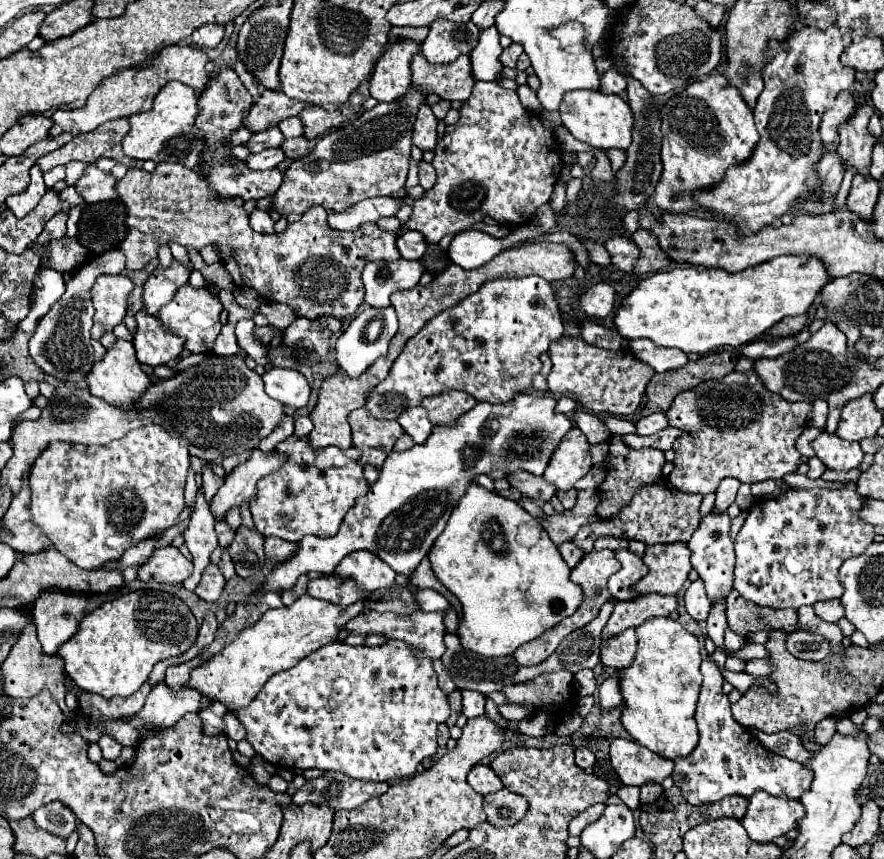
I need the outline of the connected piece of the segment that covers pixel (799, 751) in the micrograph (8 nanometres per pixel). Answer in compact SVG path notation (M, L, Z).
M749 729L749 733L755 735L765 749L771 749L773 753L777 753L781 757L787 757L787 759L793 759L793 761L799 761L799 763L805 763L811 757L811 753L803 749L801 739L795 737L795 735L791 735L791 733L787 733L787 731L767 735L767 733Z

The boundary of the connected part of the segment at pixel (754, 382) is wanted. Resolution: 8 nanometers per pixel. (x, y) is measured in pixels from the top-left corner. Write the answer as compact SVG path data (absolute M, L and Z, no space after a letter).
M733 371L721 381L705 381L689 391L679 393L671 407L667 409L667 419L673 427L683 433L675 439L673 451L673 471L669 481L675 489L683 493L713 493L721 479L735 477L741 483L759 483L765 479L783 479L783 475L793 473L801 465L801 455L795 449L797 437L807 427L807 415L811 413L811 403L791 403L765 389L755 371Z

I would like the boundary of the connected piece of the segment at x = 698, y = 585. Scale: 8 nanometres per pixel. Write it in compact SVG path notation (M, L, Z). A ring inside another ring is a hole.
M699 579L693 581L689 585L689 589L685 591L685 609L695 621L705 621L707 619L707 615L711 611L711 603L707 601L703 581L699 581Z

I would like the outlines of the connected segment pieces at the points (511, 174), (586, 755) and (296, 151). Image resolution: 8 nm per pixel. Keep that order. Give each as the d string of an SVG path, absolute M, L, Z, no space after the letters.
M485 81L475 83L471 97L459 109L459 121L445 127L431 163L437 171L437 183L423 195L423 199L415 201L413 215L407 223L407 229L423 233L427 243L439 243L445 235L457 235L473 223L483 221L487 215L501 225L529 223L533 213L549 203L551 187L557 183L557 169L561 171L561 155L557 161L553 131L543 127L541 119L521 105L515 91Z
M577 747L575 749L575 765L577 767L587 769L587 767L593 767L593 763L595 763L595 755L587 747Z
M295 137L295 139L283 139L283 143L279 145L279 149L285 153L285 157L289 161L295 161L299 157L303 157L309 151L309 141L305 137Z

